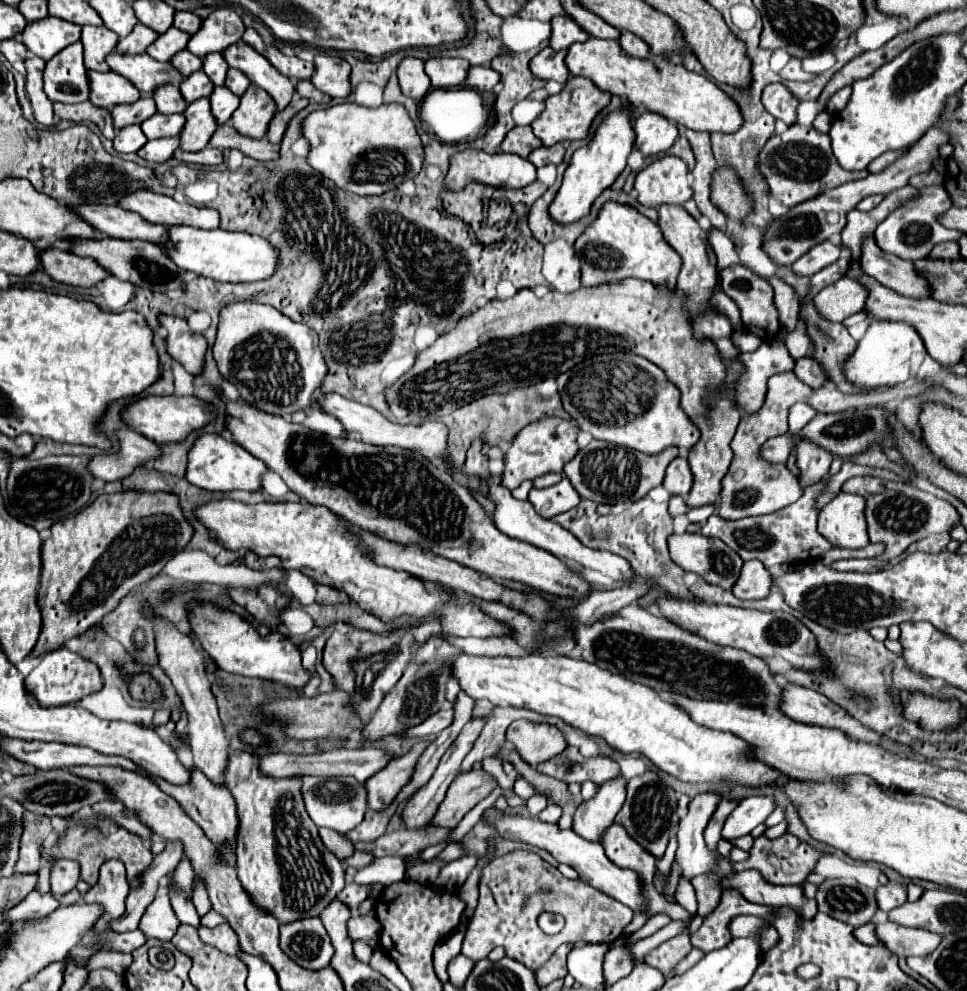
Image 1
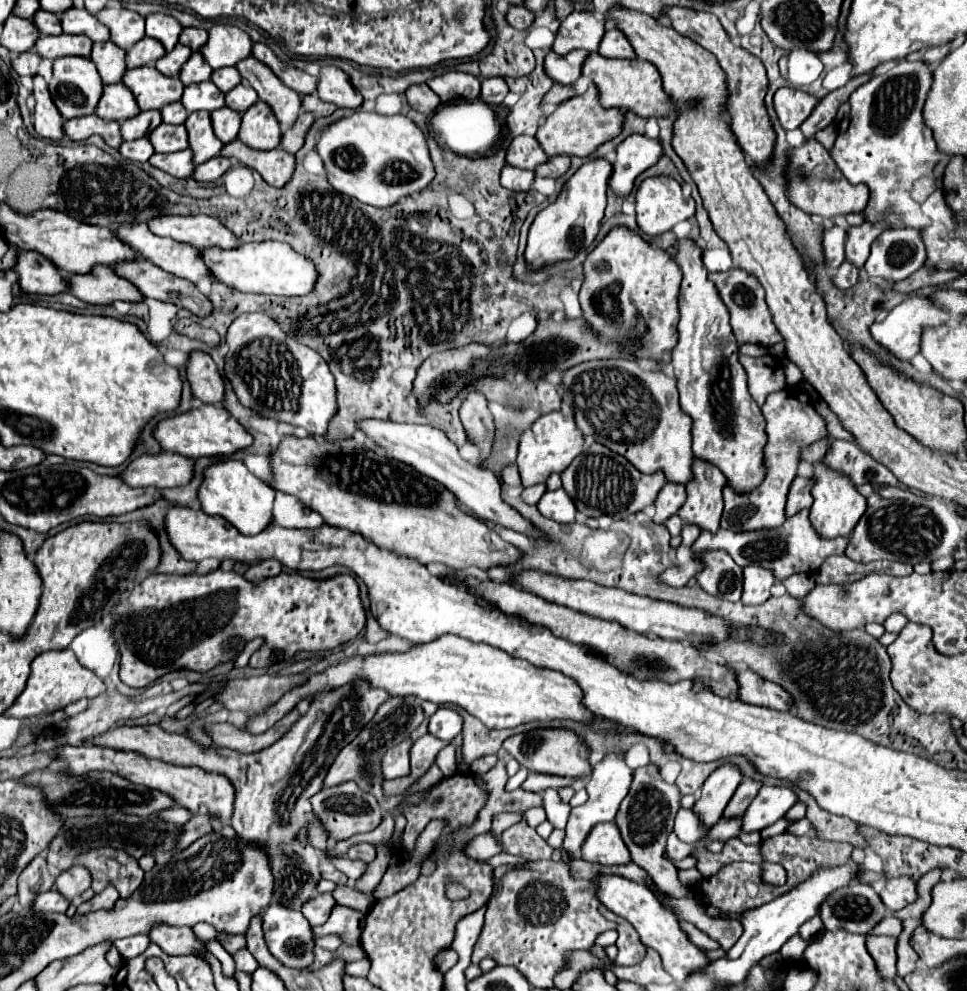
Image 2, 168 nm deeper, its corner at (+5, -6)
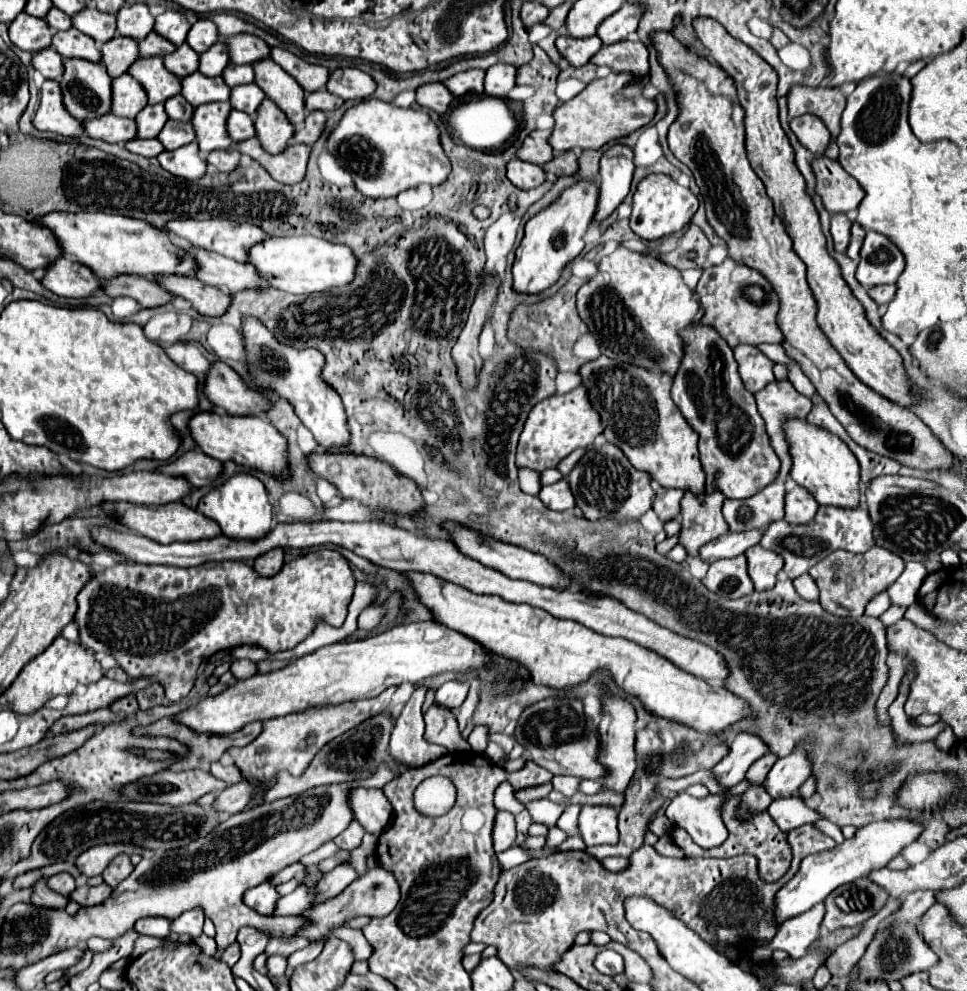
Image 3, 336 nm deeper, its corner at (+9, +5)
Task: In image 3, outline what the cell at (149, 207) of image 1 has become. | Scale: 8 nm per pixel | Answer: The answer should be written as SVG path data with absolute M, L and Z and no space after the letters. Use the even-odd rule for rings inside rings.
M174 220L166 226L176 236L184 238L194 248L218 252L238 262L248 262L248 250L268 238L254 224L238 224L230 220Z

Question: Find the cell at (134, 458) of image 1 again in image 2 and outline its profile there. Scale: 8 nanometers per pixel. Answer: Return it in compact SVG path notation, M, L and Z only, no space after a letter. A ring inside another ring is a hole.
M142 453L118 475L130 487L176 487L184 485L192 477L194 459L162 453Z

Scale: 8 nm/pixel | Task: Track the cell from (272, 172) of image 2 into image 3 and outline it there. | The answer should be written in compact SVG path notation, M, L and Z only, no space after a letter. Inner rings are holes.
M250 138L246 142L238 142L236 148L254 158L260 166L264 166L270 176L282 184L298 184L304 180L306 176L306 164L308 164L308 158L310 158L310 150L312 146L306 146L306 144L290 144L286 148L286 154L268 154L258 138Z

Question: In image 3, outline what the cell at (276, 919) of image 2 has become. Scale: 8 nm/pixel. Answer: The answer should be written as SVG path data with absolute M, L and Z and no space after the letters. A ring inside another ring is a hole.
M262 882L260 886L254 886L254 888L246 890L246 894L244 894L244 904L248 908L256 910L258 914L264 914L264 916L272 914L276 900L278 900L278 892L268 882Z

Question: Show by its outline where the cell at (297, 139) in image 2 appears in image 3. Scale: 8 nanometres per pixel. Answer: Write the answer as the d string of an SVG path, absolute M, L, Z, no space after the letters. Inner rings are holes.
M320 110L318 112L310 112L306 116L306 120L304 120L304 126L300 130L296 130L294 142L310 144L312 146L322 136L322 132L326 128L326 120L328 120L326 112L320 112Z

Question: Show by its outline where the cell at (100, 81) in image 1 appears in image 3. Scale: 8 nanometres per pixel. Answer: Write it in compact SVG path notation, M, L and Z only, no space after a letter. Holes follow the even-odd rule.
M124 74L122 78L114 78L112 86L114 86L112 114L124 116L124 118L136 118L136 114L146 108L148 104L146 90L136 78L130 78L130 74Z

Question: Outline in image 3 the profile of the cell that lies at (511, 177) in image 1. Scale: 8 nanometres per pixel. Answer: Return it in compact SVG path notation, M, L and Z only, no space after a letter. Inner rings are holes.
M518 158L508 162L508 178L520 190L536 188L546 180L542 166L532 164L532 162L524 162L524 160L518 160Z

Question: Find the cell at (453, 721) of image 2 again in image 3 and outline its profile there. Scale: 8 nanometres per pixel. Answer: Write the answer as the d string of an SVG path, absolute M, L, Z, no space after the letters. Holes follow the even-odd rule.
M456 680L446 682L436 690L436 702L440 706L450 706L452 710L458 710L468 696L468 688L470 682L456 682Z

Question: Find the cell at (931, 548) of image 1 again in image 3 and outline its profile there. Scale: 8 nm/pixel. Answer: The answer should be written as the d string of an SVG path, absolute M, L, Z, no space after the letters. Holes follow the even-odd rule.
M874 546L866 554L846 554L844 550L836 550L834 554L826 556L822 562L812 566L810 576L820 588L820 604L826 612L842 618L846 616L856 618L864 614L866 602L870 602L870 598L878 594L878 590L886 590L902 574L902 570L904 570L902 558L898 558L886 548Z

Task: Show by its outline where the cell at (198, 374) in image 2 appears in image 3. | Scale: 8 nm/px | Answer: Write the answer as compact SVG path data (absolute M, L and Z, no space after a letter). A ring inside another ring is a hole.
M214 362L206 384L204 394L214 406L224 408L232 416L262 416L272 406L264 390L248 388L248 384L224 362Z

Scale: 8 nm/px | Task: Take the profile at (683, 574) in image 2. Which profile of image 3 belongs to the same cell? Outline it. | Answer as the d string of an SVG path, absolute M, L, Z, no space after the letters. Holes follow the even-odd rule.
M746 530L738 534L724 534L722 538L716 538L714 542L702 546L702 560L720 560L720 558L736 558L744 554L750 546L756 546L762 538L764 530Z

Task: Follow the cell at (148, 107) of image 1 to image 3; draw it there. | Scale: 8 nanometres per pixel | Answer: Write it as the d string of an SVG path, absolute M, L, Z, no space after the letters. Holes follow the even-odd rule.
M146 106L146 110L142 110L142 114L138 114L136 118L136 126L138 126L138 138L156 138L160 134L160 130L164 128L168 120L168 114L162 106Z

